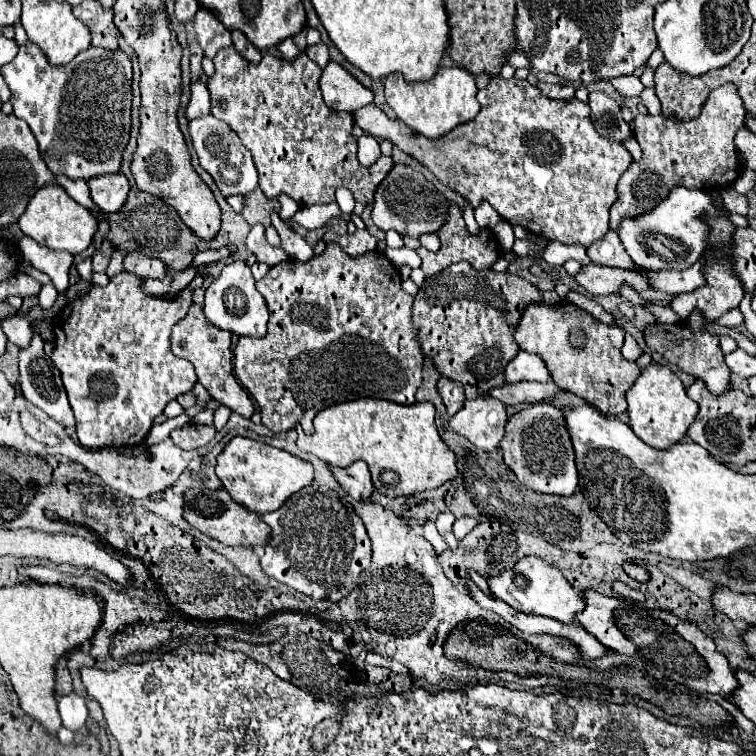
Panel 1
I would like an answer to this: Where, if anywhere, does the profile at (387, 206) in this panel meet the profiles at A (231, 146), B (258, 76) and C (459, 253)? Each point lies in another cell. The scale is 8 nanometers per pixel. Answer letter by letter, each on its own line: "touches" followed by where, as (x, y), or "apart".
A: apart
B: touches (380, 182)
C: touches (447, 218)

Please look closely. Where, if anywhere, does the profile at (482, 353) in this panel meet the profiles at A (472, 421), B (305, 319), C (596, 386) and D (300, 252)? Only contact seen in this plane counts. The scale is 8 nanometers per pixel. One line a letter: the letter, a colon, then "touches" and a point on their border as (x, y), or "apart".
A: touches (477, 397)
B: touches (417, 329)
C: touches (519, 321)
D: apart

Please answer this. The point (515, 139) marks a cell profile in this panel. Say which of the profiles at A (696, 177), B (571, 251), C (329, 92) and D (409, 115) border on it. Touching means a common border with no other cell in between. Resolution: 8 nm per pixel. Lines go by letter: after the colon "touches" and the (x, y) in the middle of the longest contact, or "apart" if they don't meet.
A: touches (616, 195)
B: touches (565, 243)
C: touches (362, 107)
D: touches (450, 130)

